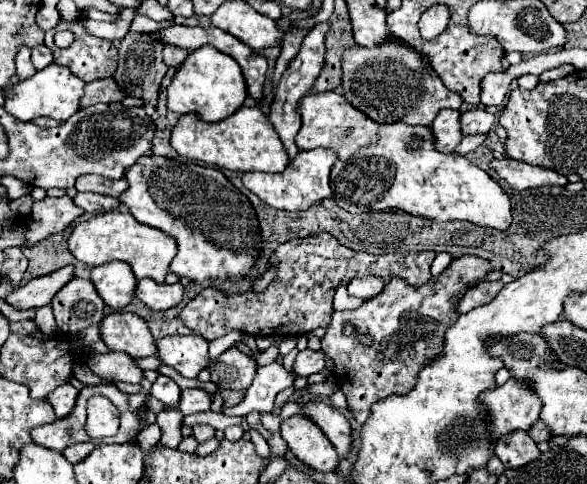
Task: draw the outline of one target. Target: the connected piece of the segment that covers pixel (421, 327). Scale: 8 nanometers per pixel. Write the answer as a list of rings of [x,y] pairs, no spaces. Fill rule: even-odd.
[[[463,255],[457,257],[449,263],[447,271],[443,271],[443,275],[431,277],[425,285],[415,287],[409,285],[407,281],[399,279],[399,277],[391,277],[385,285],[385,289],[375,297],[365,301],[361,307],[353,309],[353,311],[335,311],[331,325],[327,327],[327,333],[321,341],[321,349],[335,361],[335,375],[339,381],[339,389],[345,393],[347,397],[347,407],[353,413],[353,417],[363,425],[367,421],[367,415],[371,415],[371,407],[375,403],[379,403],[381,399],[389,397],[389,395],[405,395],[407,391],[411,391],[417,383],[417,373],[419,369],[425,365],[425,361],[441,355],[443,351],[443,341],[445,341],[445,331],[449,329],[449,325],[453,325],[459,317],[457,313],[457,305],[461,301],[461,297],[473,289],[477,283],[485,281],[487,273],[493,271],[491,261],[481,259],[477,255]],[[343,323],[353,323],[357,327],[357,331],[361,335],[369,335],[373,339],[373,345],[363,347],[363,343],[359,343],[357,337],[347,337],[343,335]]]

